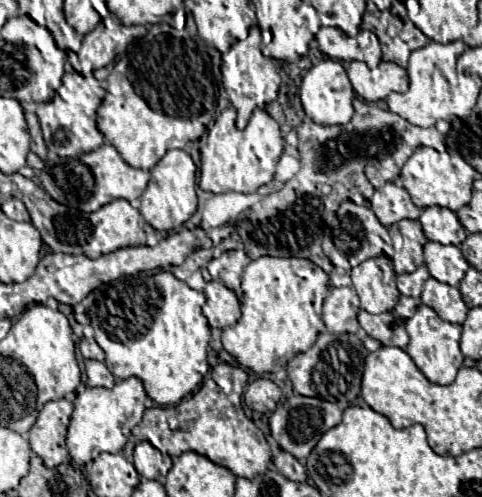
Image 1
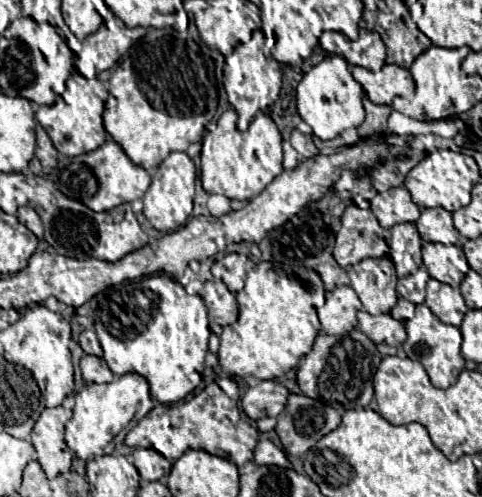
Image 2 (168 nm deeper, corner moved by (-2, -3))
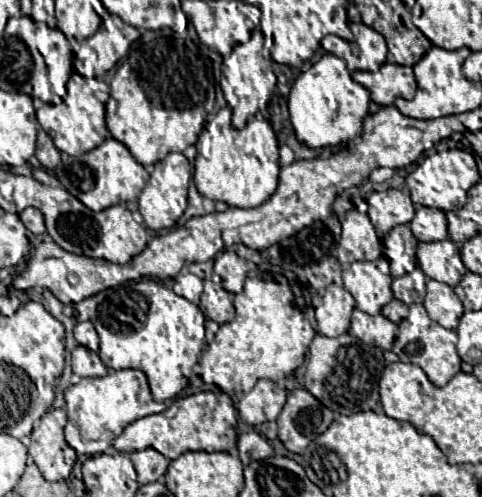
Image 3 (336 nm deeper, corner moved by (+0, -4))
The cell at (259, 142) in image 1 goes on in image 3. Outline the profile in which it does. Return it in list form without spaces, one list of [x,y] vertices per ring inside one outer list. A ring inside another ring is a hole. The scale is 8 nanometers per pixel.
[[[220,108],[202,128],[194,162],[194,184],[204,198],[226,202],[236,208],[256,208],[264,204],[278,186],[278,140],[266,120],[252,120],[246,128],[236,130],[230,124],[230,108]]]

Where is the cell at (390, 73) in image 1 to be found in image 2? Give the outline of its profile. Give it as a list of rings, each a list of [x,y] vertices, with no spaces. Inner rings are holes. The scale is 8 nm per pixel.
[[[386,61],[377,72],[353,66],[352,75],[362,85],[368,99],[378,105],[391,105],[396,96],[410,99],[414,95],[414,79],[410,71]]]

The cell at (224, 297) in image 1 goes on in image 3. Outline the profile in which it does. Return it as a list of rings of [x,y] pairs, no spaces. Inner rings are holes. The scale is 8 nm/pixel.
[[[214,278],[204,280],[204,292],[200,296],[200,310],[214,322],[226,324],[234,320],[232,296],[222,288],[222,284]]]

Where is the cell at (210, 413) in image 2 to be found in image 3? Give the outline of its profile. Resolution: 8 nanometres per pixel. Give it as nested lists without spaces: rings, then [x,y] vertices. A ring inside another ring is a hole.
[[[200,392],[186,398],[176,398],[166,412],[144,416],[128,424],[124,432],[114,438],[114,448],[124,454],[154,448],[168,460],[174,460],[190,450],[232,452],[236,448],[236,410],[224,392]]]

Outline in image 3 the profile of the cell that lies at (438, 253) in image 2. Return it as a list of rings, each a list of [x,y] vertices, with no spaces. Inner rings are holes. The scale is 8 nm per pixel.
[[[448,238],[440,242],[420,242],[416,258],[418,266],[428,278],[444,282],[448,286],[456,286],[466,272],[456,244]]]

